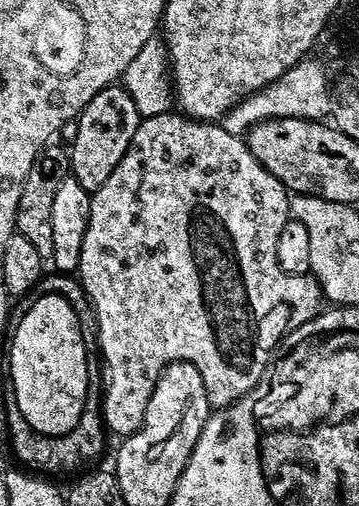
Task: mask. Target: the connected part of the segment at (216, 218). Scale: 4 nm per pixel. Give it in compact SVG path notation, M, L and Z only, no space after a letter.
M176 111L159 113L153 117L145 117L140 126L134 131L130 139L130 147L126 155L114 167L110 179L102 183L92 193L90 203L90 219L88 230L82 239L82 259L78 270L78 280L83 287L92 309L96 313L96 333L100 337L100 353L104 356L104 377L102 376L102 412L104 414L104 427L109 434L117 433L117 438L129 437L136 433L144 422L146 403L150 403L150 395L156 386L156 380L162 375L167 365L175 361L188 361L202 375L206 383L208 404L212 407L227 407L244 396L254 388L264 377L274 354L277 352L276 344L284 336L301 329L322 311L326 298L324 290L320 288L319 281L308 273L290 275L278 267L276 244L282 227L290 219L290 194L278 178L270 175L266 167L254 159L248 152L248 146L231 133L231 128L223 129L223 124L206 121L193 121Z

